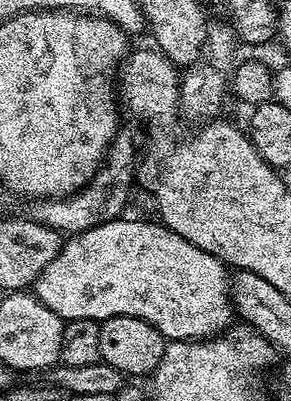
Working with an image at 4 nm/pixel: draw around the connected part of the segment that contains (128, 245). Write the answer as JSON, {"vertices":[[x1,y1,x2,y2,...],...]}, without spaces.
{"vertices":[[124,220,104,222,69,236,61,244,60,253,36,276,34,292,37,299,46,303,46,307,64,322,74,319,102,322,111,317,133,317,150,323,150,327,157,329,168,341,203,341,223,334,234,321,230,277,224,274,225,263,155,220]]}

